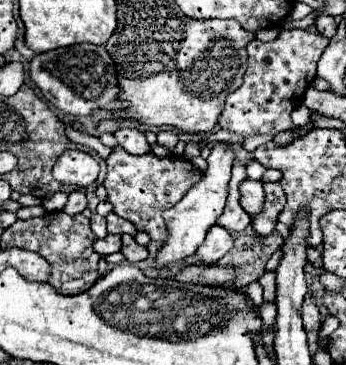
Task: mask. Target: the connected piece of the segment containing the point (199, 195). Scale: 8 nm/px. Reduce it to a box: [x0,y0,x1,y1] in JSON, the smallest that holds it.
[157,144,233,266]

